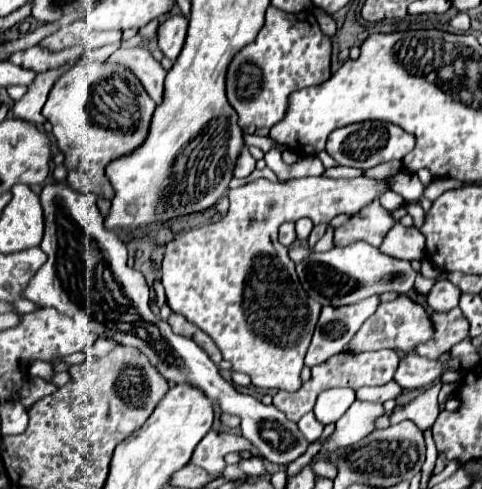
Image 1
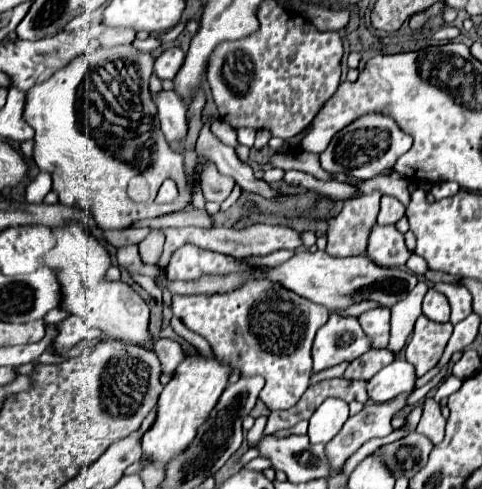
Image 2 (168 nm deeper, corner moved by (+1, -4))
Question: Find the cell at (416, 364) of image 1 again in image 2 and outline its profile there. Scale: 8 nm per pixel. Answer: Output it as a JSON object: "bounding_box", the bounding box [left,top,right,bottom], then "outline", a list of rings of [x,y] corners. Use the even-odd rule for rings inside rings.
{"bounding_box":[368,359,416,403],"outline":[[[394,359],[368,381],[368,395],[372,401],[384,403],[400,393],[410,393],[416,387],[414,367],[406,359]]]}

